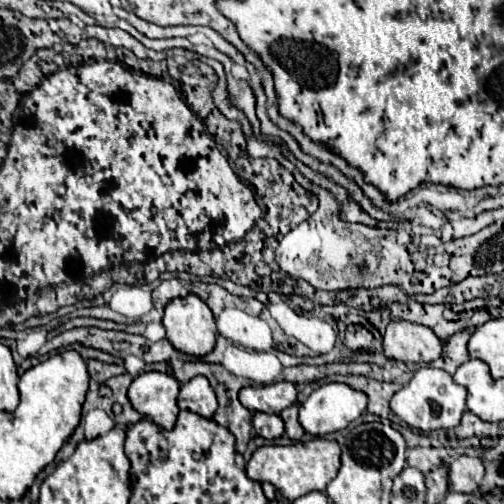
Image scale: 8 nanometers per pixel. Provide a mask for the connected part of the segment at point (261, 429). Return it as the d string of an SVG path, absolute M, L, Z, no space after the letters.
M254 412L254 430L266 440L274 440L284 434L284 420L278 414Z

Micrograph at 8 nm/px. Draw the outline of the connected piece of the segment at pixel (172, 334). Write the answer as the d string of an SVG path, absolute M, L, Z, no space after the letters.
M196 294L174 298L164 308L166 338L184 354L206 356L214 348L216 320L208 304Z

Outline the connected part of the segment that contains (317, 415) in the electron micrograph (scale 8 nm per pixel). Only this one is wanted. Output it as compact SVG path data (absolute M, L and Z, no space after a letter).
M324 384L316 388L300 406L298 420L312 436L324 436L344 430L360 414L366 412L366 396L348 384Z

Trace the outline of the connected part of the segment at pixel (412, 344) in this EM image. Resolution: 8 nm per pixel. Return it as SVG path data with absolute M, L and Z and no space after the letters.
M390 320L384 334L384 354L402 362L432 362L442 354L442 340L428 326Z

